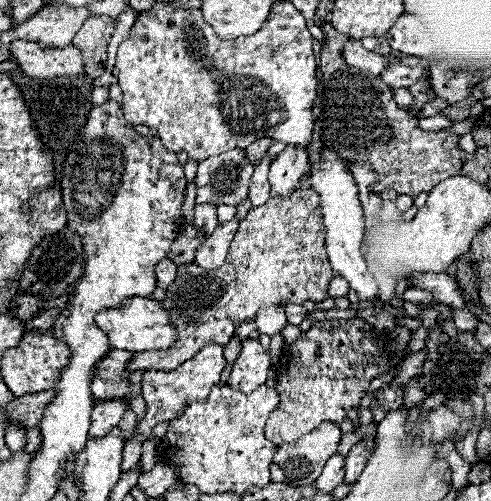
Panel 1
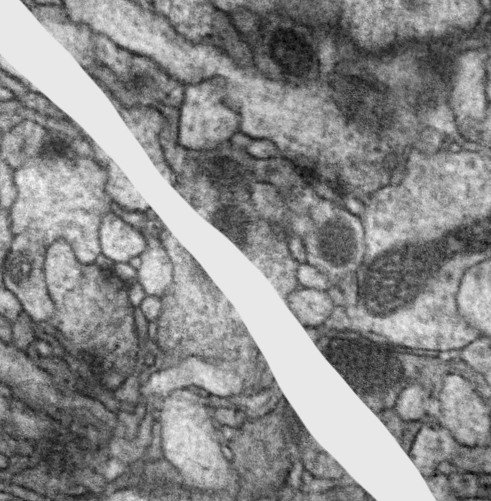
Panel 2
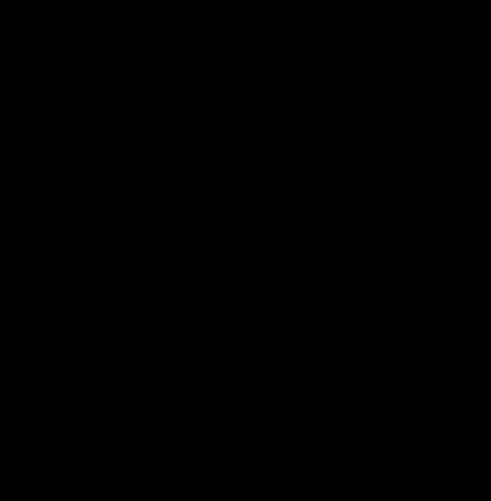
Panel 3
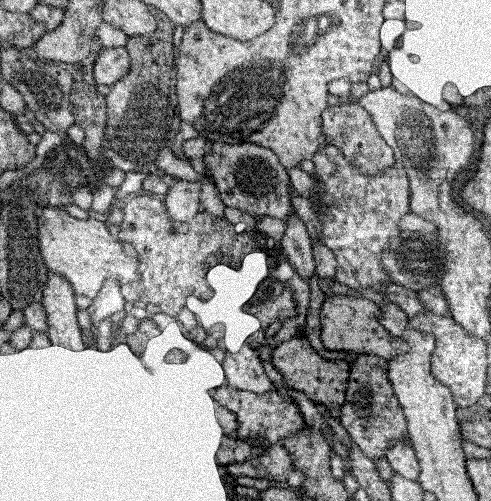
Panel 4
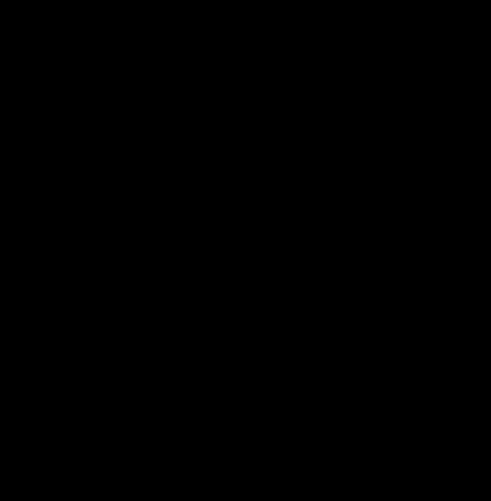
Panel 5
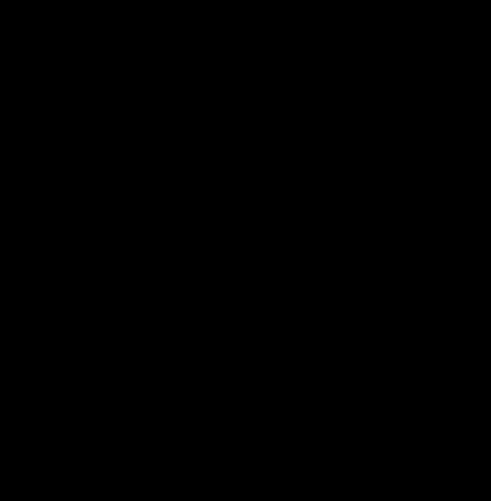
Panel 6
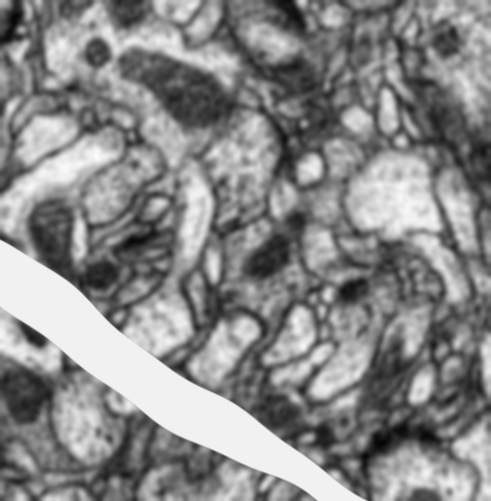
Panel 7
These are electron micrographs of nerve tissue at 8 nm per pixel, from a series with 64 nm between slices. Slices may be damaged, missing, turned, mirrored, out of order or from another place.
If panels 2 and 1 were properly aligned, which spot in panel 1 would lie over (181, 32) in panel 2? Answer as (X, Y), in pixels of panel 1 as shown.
(56, 361)

